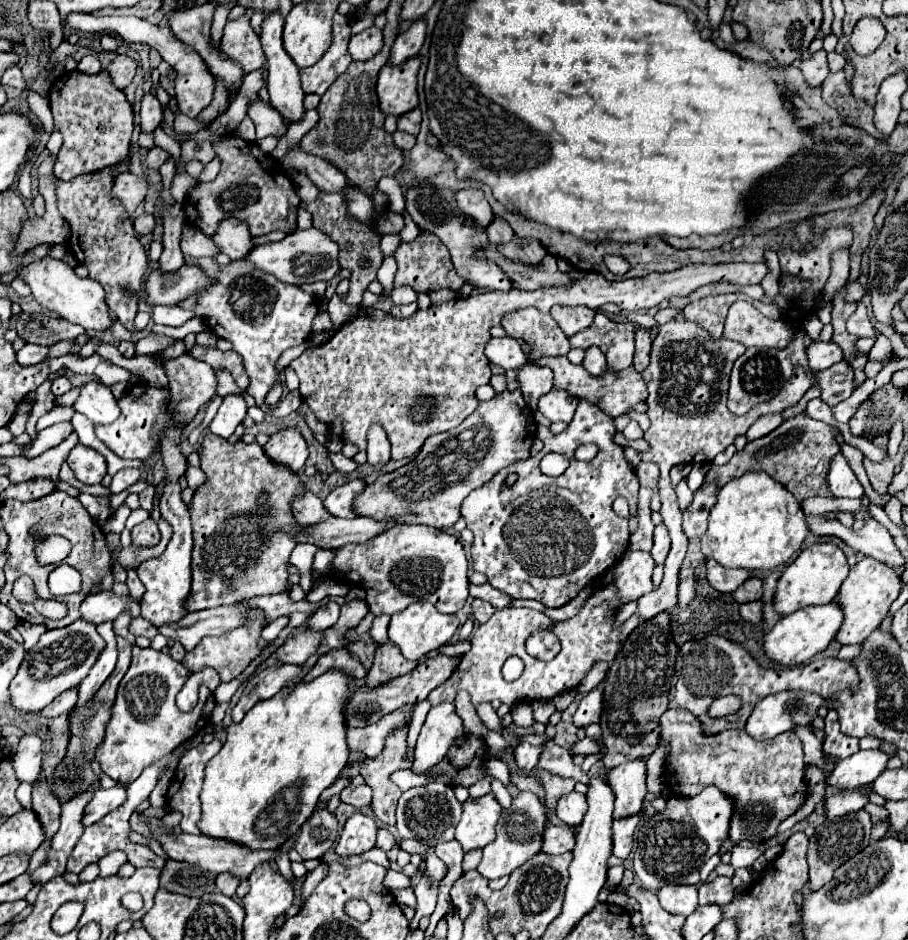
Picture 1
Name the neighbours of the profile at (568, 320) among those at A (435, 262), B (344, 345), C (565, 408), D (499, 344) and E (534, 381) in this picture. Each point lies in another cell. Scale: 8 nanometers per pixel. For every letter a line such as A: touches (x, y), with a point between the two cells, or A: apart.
A: apart
B: touches (573, 305)
C: apart
D: apart
E: apart

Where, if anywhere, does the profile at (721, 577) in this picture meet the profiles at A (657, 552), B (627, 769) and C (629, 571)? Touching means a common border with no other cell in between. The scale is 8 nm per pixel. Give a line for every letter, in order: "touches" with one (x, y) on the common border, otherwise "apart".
A: apart
B: apart
C: apart

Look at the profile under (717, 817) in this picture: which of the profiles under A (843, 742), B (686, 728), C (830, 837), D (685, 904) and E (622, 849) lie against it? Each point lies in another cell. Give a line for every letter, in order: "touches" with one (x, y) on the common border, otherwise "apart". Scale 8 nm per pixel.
A: apart
B: touches (722, 794)
C: apart
D: touches (675, 883)
E: touches (637, 824)

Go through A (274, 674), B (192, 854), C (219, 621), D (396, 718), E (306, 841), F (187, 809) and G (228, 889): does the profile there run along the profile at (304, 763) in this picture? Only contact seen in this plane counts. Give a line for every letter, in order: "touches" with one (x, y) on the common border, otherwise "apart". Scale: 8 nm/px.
A: touches (254, 705)
B: touches (236, 843)
C: apart
D: touches (346, 741)
E: touches (305, 821)
F: touches (201, 787)
G: apart

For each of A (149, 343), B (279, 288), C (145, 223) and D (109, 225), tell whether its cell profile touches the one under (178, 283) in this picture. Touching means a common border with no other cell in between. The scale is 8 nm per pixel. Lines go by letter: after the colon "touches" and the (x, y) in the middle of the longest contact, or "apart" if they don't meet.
A: apart
B: touches (203, 273)
C: apart
D: touches (144, 286)

